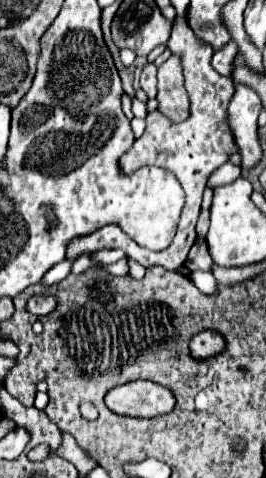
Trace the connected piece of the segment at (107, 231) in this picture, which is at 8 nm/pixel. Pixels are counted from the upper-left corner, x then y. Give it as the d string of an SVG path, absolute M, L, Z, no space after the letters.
M177 18L171 38L167 42L167 48L171 50L171 54L181 56L181 68L183 68L183 76L185 76L185 88L189 94L189 102L191 102L191 110L189 110L189 118L175 124L169 118L165 118L161 112L151 112L147 114L145 122L145 132L141 138L135 140L133 148L121 158L121 170L125 172L133 172L141 166L153 164L153 166L163 166L165 170L173 172L177 176L177 180L181 182L185 194L187 194L187 202L181 214L181 222L177 228L177 236L173 240L173 244L161 252L151 252L143 246L139 246L137 242L133 242L121 228L117 228L115 224L103 226L97 232L85 236L83 240L75 240L69 244L67 248L67 258L75 260L83 254L93 254L97 250L105 250L105 248L121 248L129 258L137 260L143 266L163 266L171 272L177 272L177 268L181 268L187 260L187 254L191 250L191 244L195 240L195 224L199 218L199 210L201 210L201 196L203 196L203 188L205 182L209 178L209 174L219 168L221 164L225 164L229 160L229 154L237 152L237 146L233 144L233 136L229 132L229 124L225 120L225 108L235 92L231 80L227 76L217 74L211 64L209 64L209 54L213 54L213 48L205 42L201 42L195 32L187 26L185 18Z

